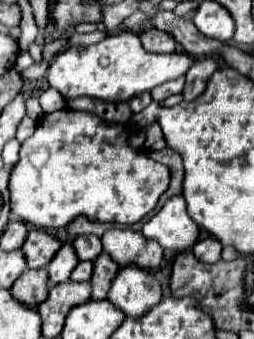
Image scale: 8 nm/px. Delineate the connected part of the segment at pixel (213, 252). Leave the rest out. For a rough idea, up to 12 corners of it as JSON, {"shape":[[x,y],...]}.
{"shape":[[215,237],[195,243],[193,253],[203,263],[221,259],[223,245]]}

